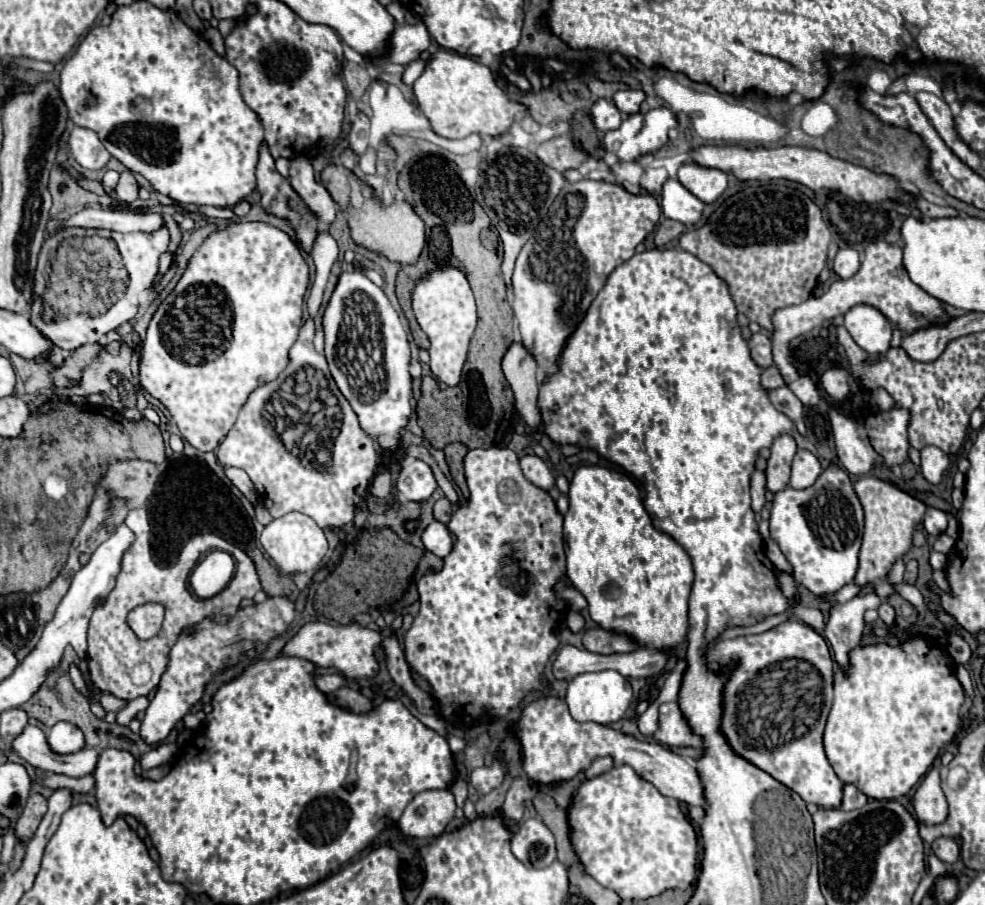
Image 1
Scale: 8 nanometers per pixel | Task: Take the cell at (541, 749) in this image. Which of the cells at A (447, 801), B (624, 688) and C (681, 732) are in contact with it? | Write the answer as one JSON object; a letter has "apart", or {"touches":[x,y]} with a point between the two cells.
{"A":"apart","B":{"touches":[582,721]},"C":{"touches":[660,744]}}

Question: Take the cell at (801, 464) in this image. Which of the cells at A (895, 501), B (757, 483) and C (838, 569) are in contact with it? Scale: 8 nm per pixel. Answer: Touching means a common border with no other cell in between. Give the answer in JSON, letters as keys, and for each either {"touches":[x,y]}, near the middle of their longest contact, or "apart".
{"A":"apart","B":"apart","C":{"touches":[808,485]}}

